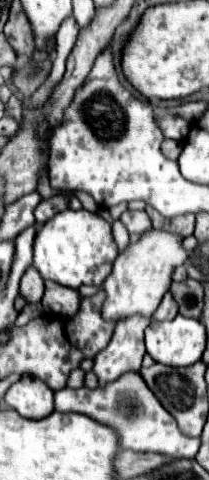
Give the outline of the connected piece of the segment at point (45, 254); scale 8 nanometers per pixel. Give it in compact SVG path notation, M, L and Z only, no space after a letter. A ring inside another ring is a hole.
M63 210L53 220L43 224L35 236L33 266L45 280L53 280L67 288L79 286L103 286L103 280L111 274L111 266L119 250L111 234L111 224L99 214L87 210Z

